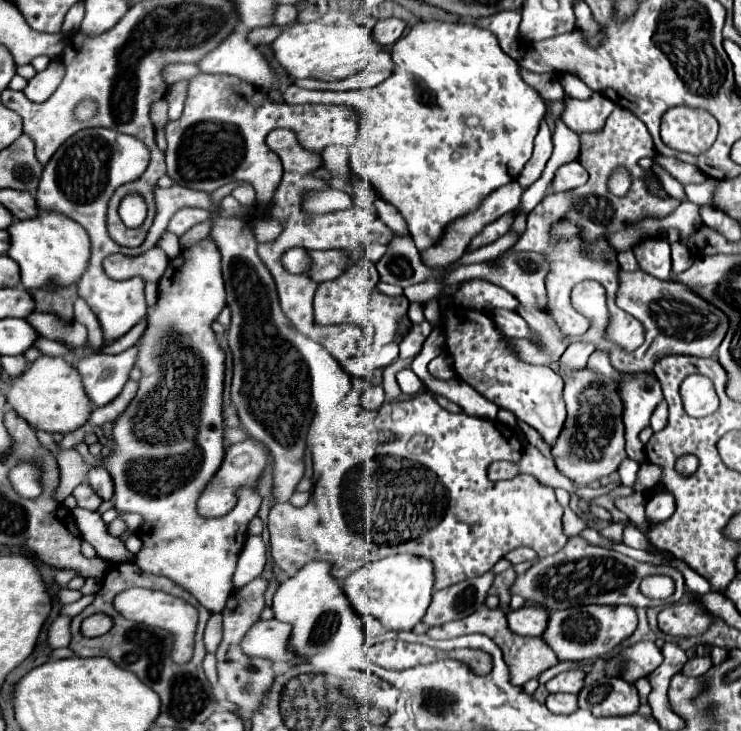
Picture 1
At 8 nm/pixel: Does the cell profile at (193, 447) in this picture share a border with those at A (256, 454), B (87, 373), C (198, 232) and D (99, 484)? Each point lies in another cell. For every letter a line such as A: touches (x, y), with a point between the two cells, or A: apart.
A: touches (205, 486)
B: touches (138, 354)
C: touches (195, 243)
D: touches (110, 476)

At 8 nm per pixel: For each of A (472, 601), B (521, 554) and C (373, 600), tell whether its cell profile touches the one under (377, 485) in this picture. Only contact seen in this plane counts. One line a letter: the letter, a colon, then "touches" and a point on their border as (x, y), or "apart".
A: touches (462, 580)
B: touches (520, 547)
C: touches (415, 555)

